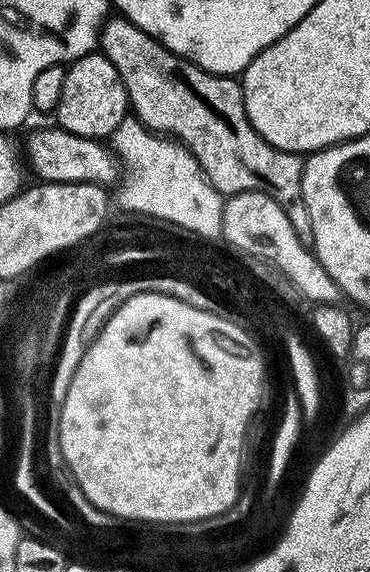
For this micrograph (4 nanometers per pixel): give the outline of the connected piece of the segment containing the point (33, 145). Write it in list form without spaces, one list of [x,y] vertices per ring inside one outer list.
[[[59,127],[51,128],[34,130],[29,135],[28,142],[23,142],[22,145],[23,152],[26,154],[27,168],[31,172],[33,169],[40,176],[37,178],[41,182],[80,183],[86,181],[95,185],[112,187],[121,180],[121,162],[103,140],[74,135]]]

